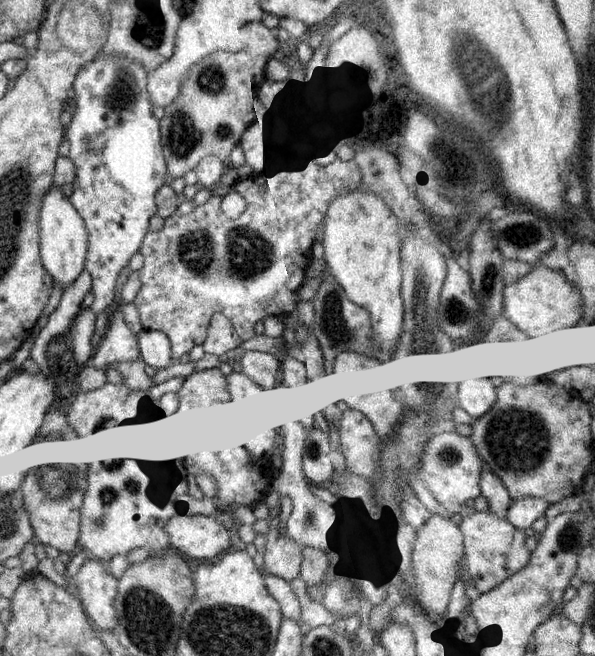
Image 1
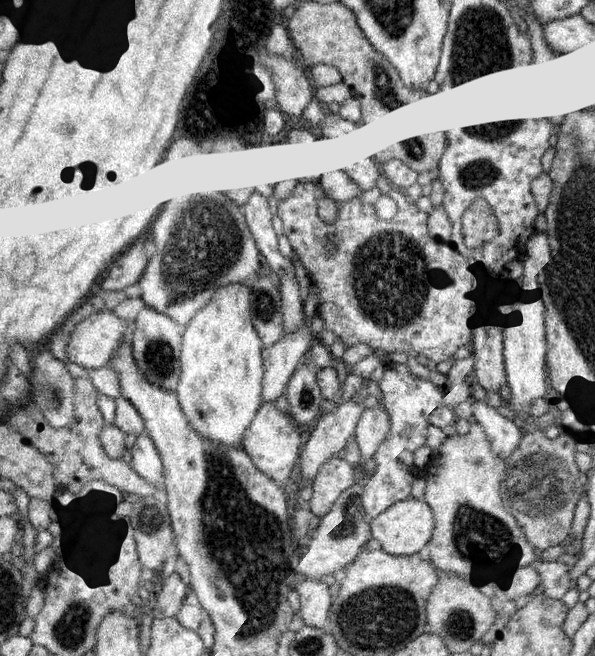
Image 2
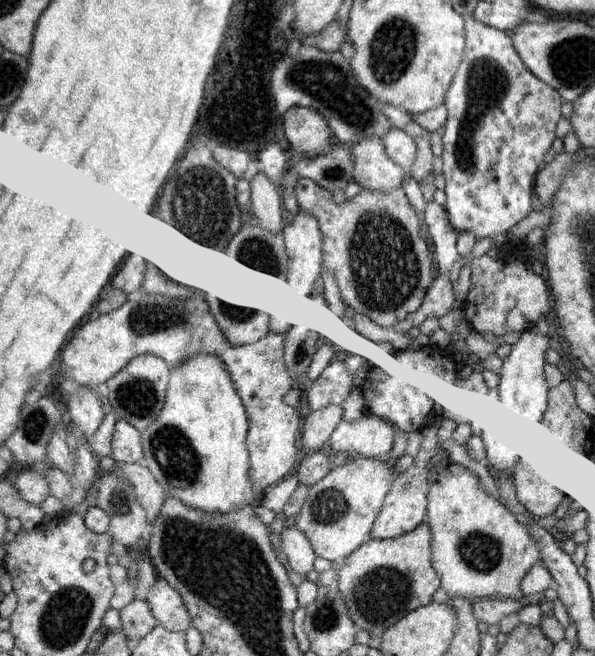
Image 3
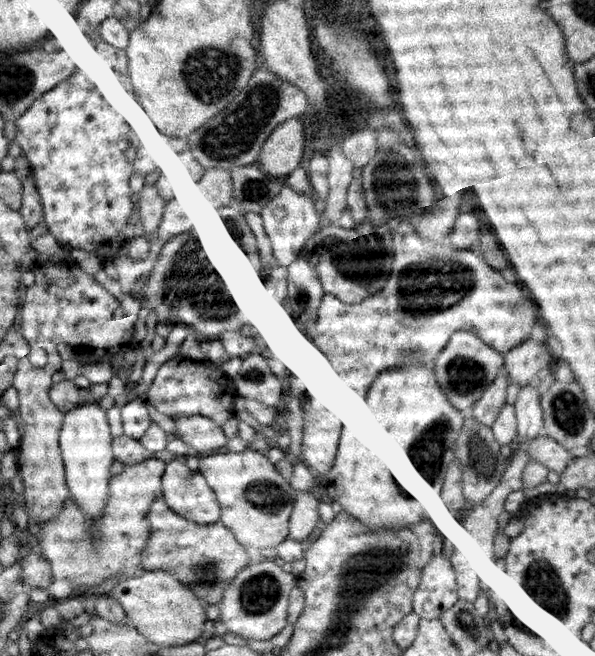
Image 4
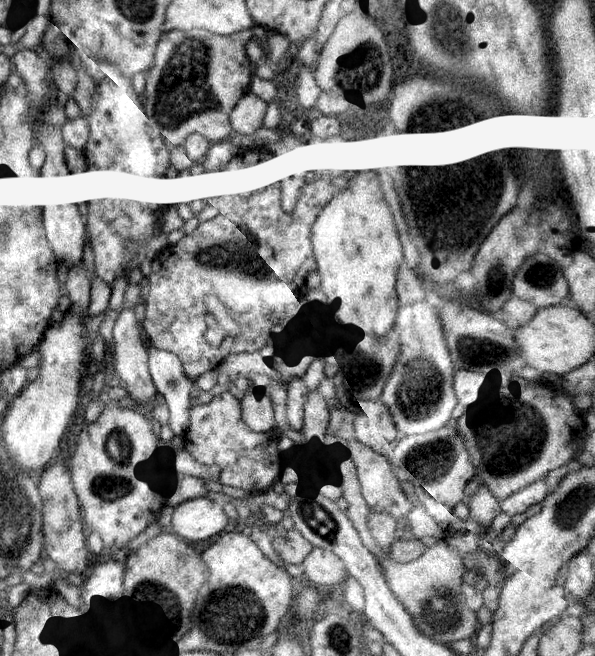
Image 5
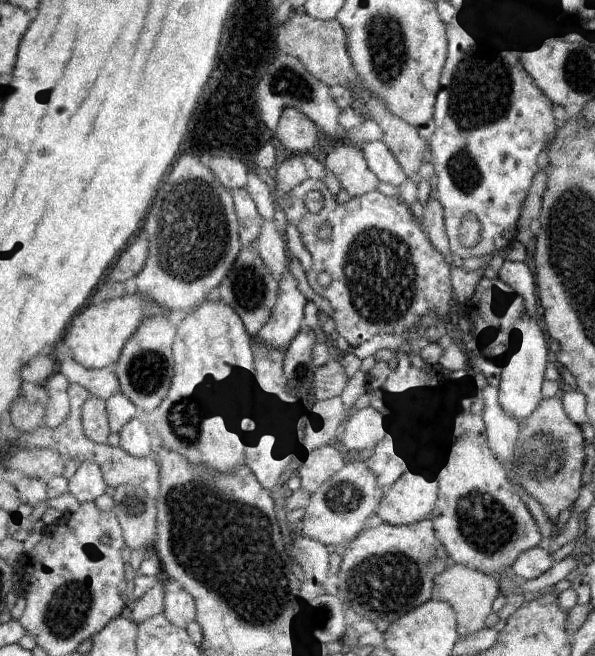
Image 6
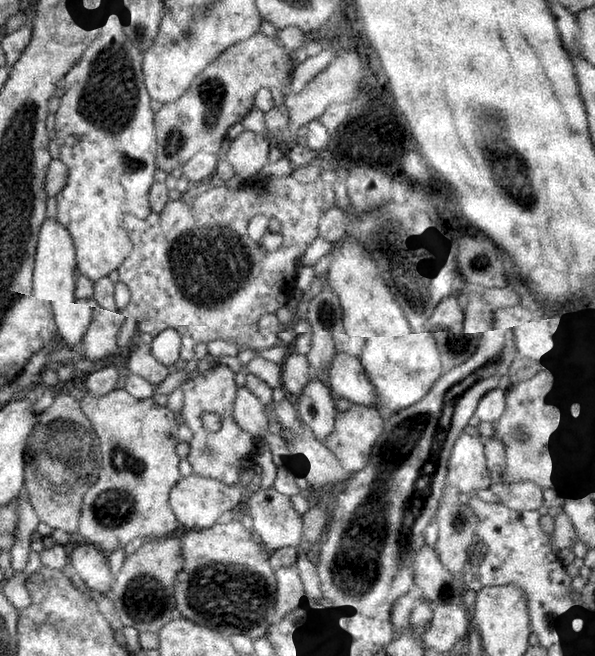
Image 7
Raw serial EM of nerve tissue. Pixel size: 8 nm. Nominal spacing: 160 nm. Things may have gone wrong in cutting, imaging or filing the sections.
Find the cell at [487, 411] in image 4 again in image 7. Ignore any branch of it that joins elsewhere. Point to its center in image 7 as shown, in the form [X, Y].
[467, 470]

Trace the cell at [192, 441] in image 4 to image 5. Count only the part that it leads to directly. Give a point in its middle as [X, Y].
[258, 413]

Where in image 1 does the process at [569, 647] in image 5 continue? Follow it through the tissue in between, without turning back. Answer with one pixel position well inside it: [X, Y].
[556, 640]

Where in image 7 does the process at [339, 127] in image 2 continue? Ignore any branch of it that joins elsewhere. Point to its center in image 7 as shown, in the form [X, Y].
[248, 155]

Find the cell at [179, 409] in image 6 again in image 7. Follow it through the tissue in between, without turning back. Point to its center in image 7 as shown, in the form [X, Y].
[401, 356]

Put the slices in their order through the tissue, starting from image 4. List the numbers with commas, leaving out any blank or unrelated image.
4, 3, 6, 2, 7, 1, 5

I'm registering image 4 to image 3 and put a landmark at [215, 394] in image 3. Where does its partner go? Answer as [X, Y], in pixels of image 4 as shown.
[394, 361]

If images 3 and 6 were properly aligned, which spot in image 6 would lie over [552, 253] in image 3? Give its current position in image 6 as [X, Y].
[546, 263]

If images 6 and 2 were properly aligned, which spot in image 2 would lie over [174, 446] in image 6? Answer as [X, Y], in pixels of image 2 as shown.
[185, 452]

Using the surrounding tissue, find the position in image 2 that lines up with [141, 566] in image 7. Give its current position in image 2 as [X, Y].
[459, 589]

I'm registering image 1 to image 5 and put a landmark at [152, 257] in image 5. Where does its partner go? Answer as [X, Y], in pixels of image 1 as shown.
[143, 240]

